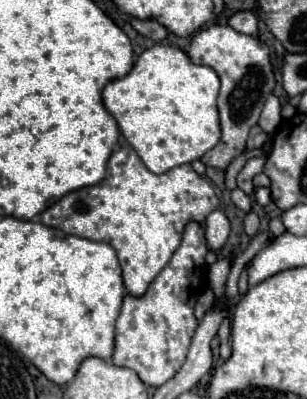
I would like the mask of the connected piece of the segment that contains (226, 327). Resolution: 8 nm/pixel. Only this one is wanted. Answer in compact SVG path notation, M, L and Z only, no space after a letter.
M226 316L226 320L220 326L220 356L226 360L230 356L230 318Z

